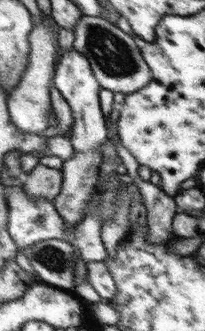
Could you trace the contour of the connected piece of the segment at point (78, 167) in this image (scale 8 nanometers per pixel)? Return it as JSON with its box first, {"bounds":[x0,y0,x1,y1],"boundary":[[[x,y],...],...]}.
{"bounds":[52,49,108,227],"boundary":[[[75,49],[63,53],[54,71],[53,82],[67,100],[72,113],[73,123],[68,137],[74,148],[74,156],[63,161],[62,188],[59,195],[52,199],[52,203],[66,225],[74,227],[84,219],[86,203],[97,190],[98,177],[100,177],[98,170],[103,156],[100,154],[99,146],[108,141],[105,117],[99,106],[99,91],[102,87],[95,78],[87,57]]]}

